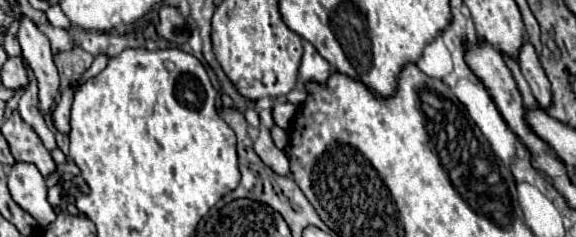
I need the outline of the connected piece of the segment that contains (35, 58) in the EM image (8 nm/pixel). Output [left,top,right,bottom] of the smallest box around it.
[16,16,58,112]

